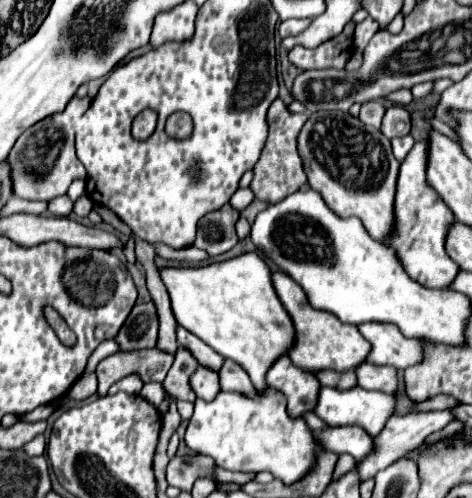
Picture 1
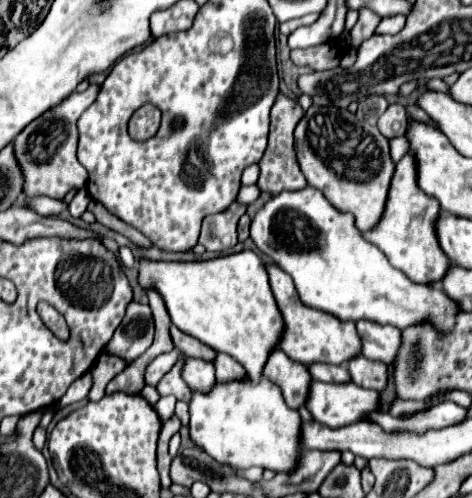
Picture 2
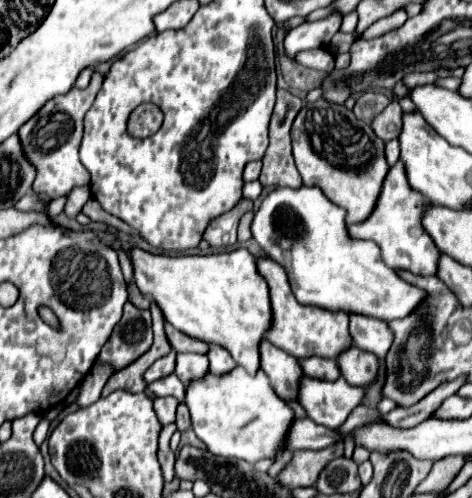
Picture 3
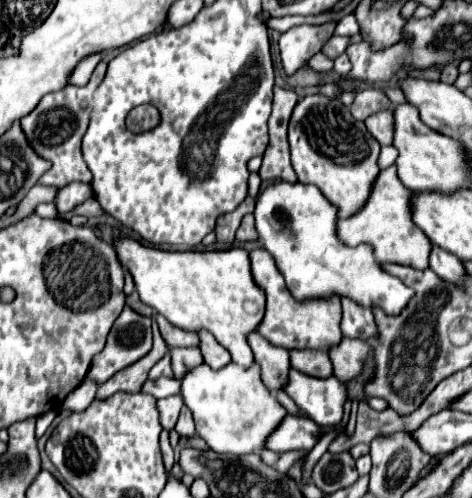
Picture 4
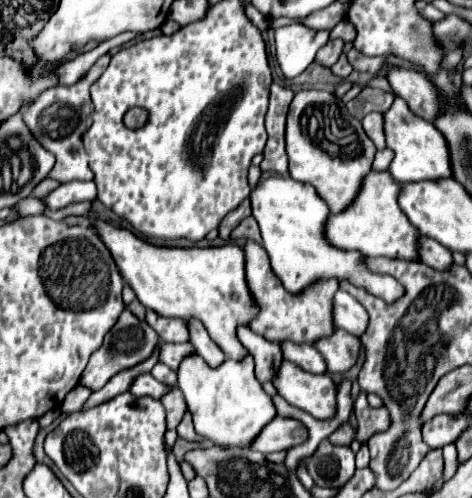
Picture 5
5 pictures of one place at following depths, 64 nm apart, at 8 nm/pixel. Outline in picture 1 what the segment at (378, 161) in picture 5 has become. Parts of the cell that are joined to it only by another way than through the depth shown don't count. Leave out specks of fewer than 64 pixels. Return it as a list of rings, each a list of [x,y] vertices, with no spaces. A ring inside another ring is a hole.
[[[396,138],[396,140],[392,140],[394,156],[396,156],[400,162],[408,156],[408,152],[412,150],[412,146],[414,146],[414,138]]]

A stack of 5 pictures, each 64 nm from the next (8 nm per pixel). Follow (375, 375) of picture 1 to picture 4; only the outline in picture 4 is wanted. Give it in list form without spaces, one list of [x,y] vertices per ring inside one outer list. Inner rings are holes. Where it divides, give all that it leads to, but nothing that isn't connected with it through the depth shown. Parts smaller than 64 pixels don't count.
[[[344,338],[342,344],[338,344],[336,348],[332,348],[332,352],[328,352],[334,364],[334,376],[344,382],[350,382],[356,376],[360,376],[364,370],[364,362],[370,356],[368,348],[370,348],[368,344],[360,344],[352,338]]]

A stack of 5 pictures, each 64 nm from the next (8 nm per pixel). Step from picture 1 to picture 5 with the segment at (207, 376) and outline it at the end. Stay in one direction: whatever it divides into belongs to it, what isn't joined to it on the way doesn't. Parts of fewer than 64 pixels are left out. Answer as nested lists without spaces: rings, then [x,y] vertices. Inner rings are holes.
[[[188,342],[188,344],[160,344],[160,362],[168,364],[172,370],[180,368],[180,362],[188,356],[194,356],[196,348]]]

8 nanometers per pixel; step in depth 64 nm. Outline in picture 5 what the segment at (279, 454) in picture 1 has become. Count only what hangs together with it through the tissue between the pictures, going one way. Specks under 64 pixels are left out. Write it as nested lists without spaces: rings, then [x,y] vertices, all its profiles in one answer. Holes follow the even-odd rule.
[[[190,356],[180,364],[178,388],[192,412],[196,432],[220,448],[248,448],[278,414],[274,400],[256,380],[252,356],[242,362],[224,360],[218,368],[210,368],[200,356]]]

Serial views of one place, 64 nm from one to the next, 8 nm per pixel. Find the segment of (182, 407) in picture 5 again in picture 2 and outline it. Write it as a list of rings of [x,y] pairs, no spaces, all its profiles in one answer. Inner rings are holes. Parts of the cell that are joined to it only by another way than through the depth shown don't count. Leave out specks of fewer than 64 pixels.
[[[164,396],[164,398],[158,400],[158,404],[154,408],[156,408],[160,420],[168,420],[174,414],[174,404],[176,404],[174,396]]]

